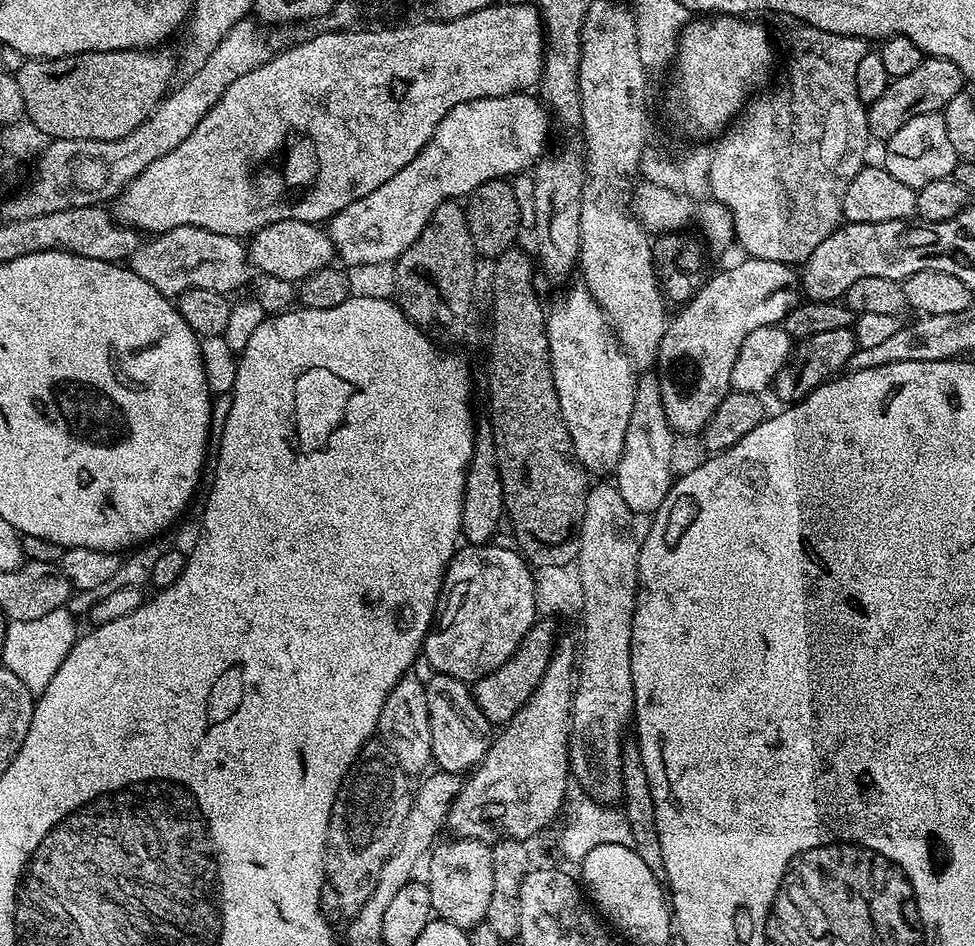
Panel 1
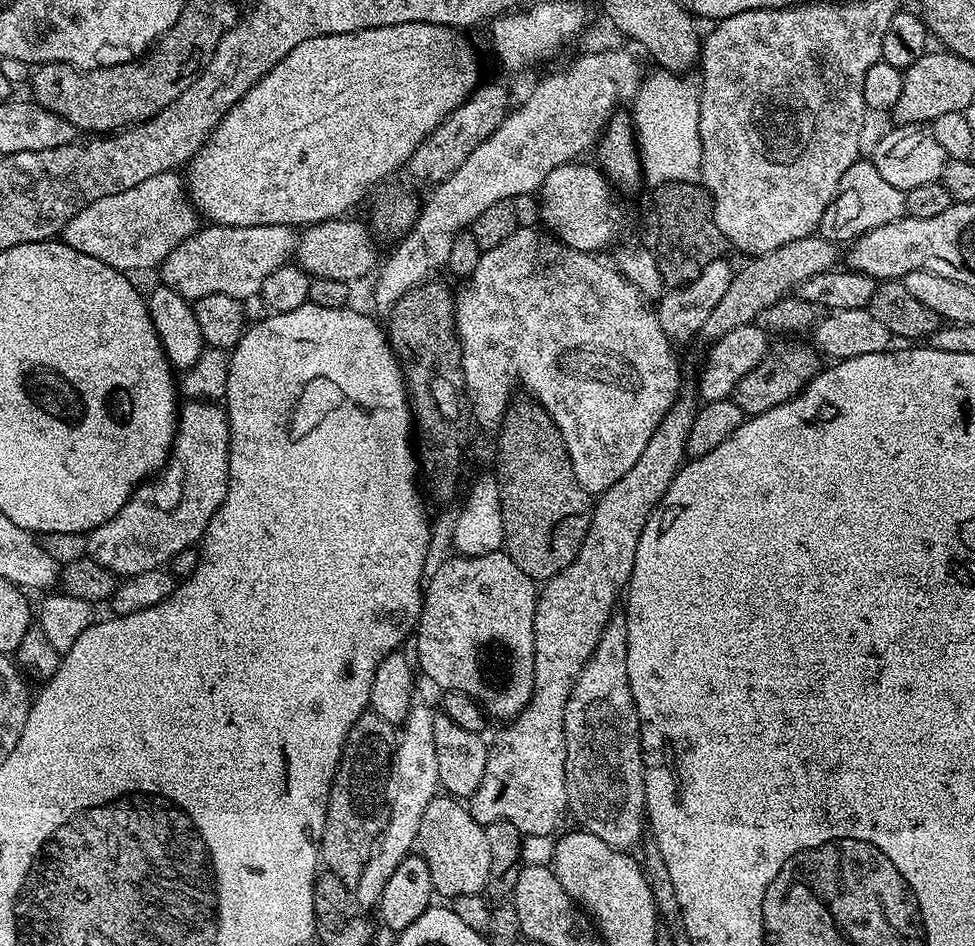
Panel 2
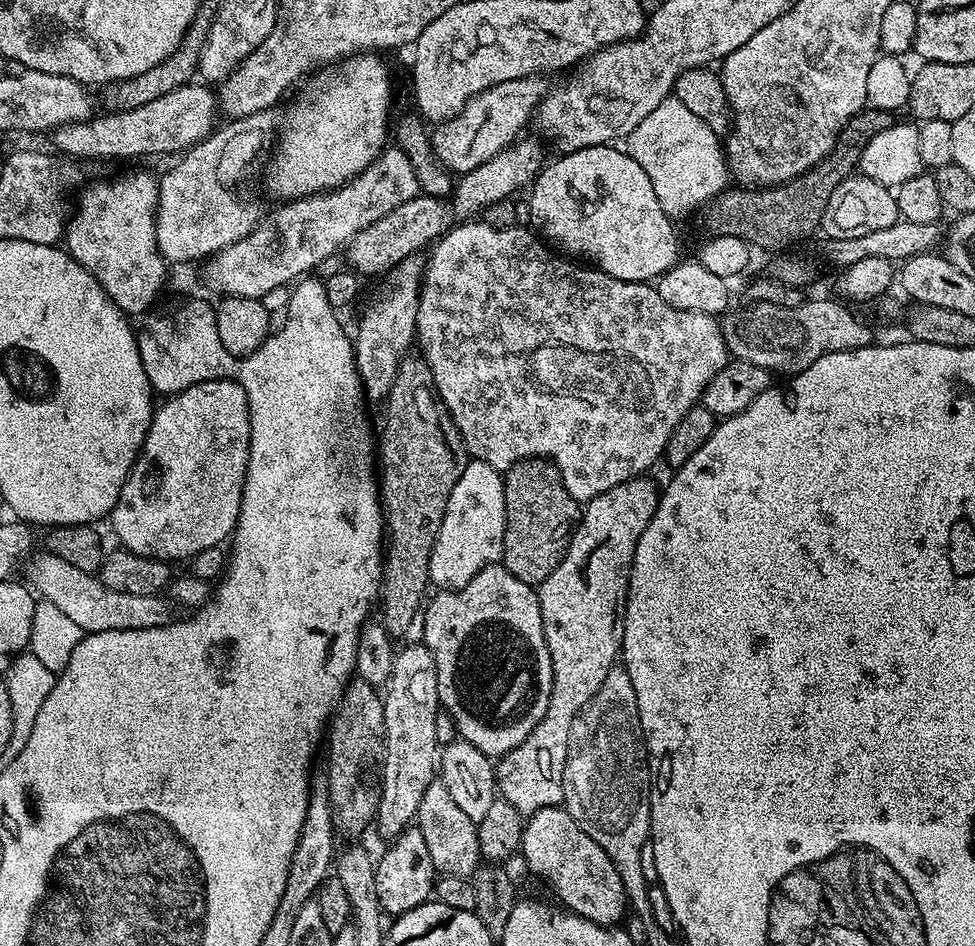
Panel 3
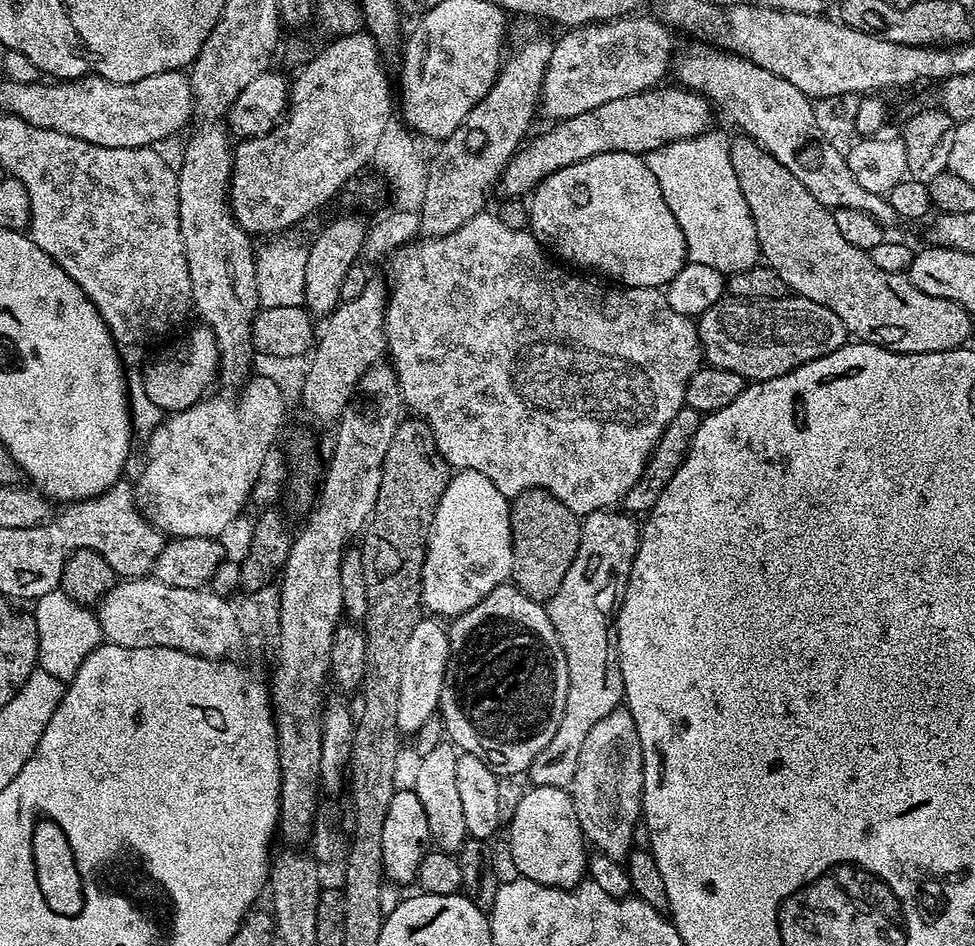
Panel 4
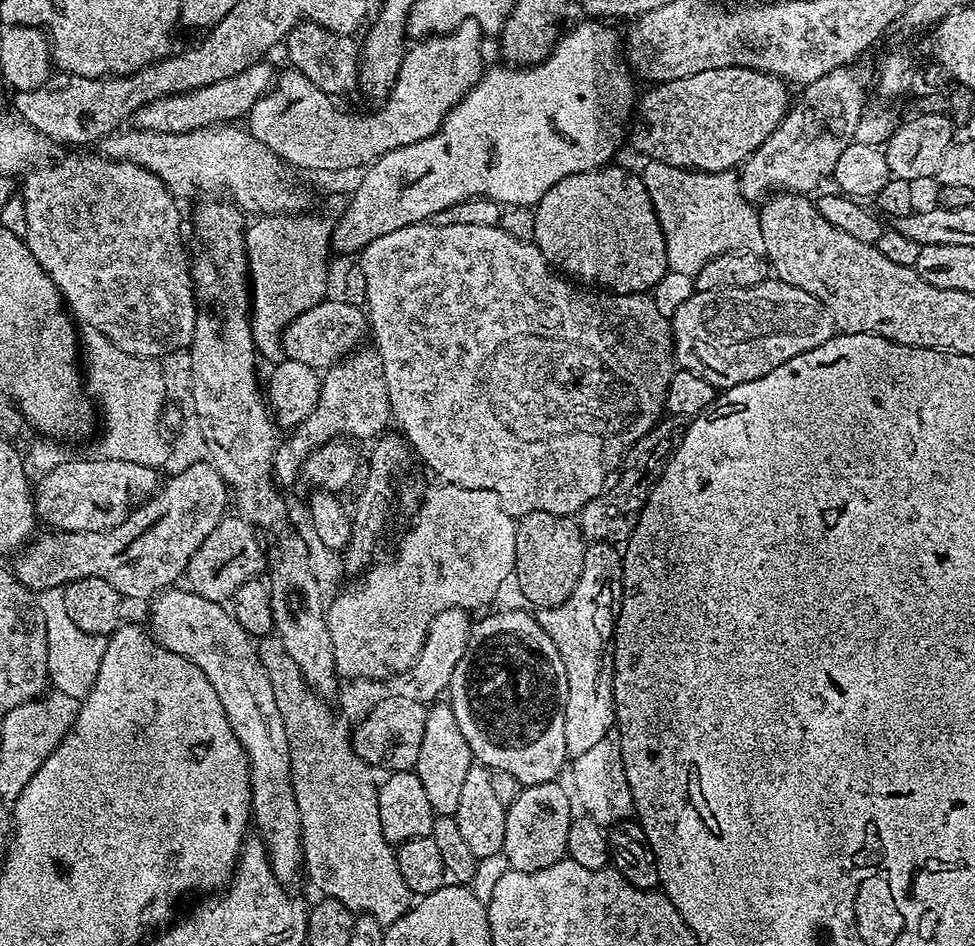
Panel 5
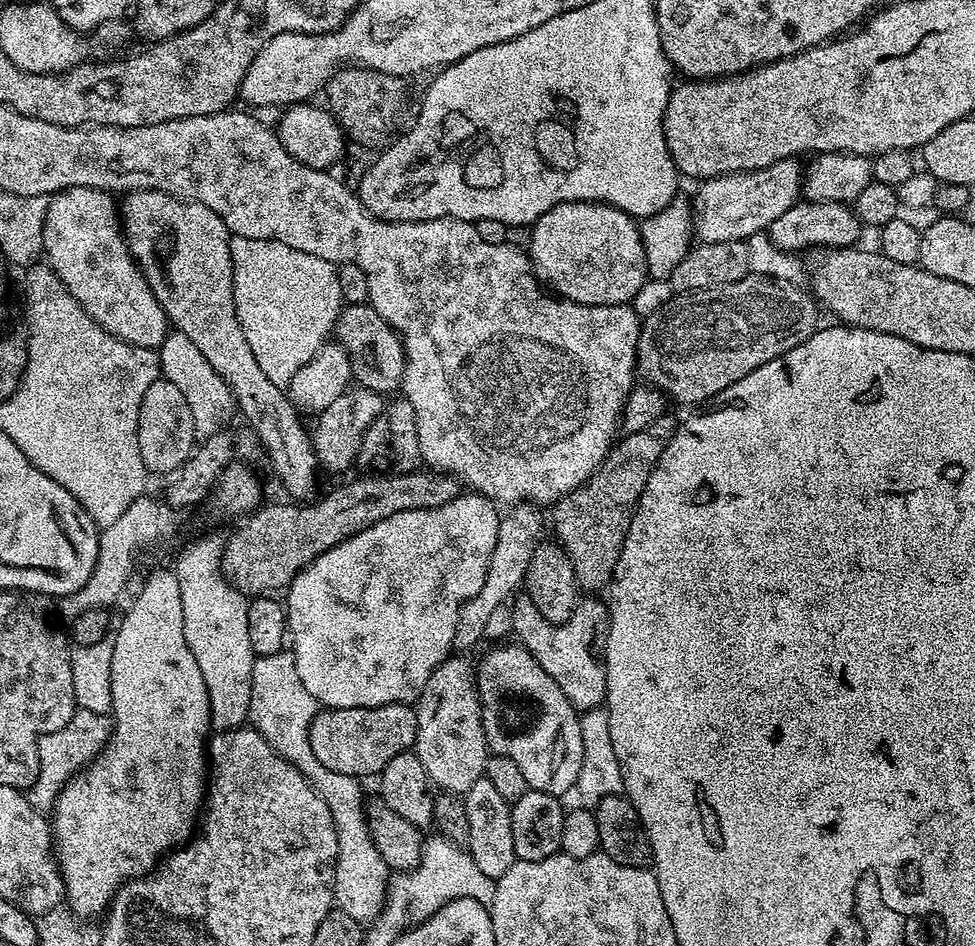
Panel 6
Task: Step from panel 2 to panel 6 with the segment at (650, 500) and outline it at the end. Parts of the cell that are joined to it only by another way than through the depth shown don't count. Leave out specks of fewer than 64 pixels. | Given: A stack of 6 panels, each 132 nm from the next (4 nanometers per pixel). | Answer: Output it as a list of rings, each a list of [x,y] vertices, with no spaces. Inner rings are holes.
[[[527,594],[517,595],[510,604],[510,609],[512,608],[512,628],[516,631],[515,639],[531,653],[538,664],[546,670],[546,674],[550,674],[550,678],[554,678],[558,682],[562,694],[566,694],[566,698],[572,703],[572,707],[581,713],[588,712],[592,708],[599,708],[605,703],[606,670],[604,669],[604,647],[608,641],[609,621],[608,605],[603,599],[584,599],[577,603],[576,609],[570,614],[570,618],[561,624],[546,622],[546,618],[542,618],[542,614],[538,614],[538,606],[534,606],[534,602]]]

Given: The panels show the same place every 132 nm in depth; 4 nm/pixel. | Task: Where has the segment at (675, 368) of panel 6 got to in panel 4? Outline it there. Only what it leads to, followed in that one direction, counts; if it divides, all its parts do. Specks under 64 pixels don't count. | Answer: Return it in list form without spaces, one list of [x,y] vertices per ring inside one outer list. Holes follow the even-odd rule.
[[[795,294],[777,300],[720,299],[698,317],[698,331],[703,359],[713,368],[734,370],[734,374],[743,376],[748,382],[786,374],[806,362],[814,362],[814,358],[838,350],[850,340],[846,326],[842,326],[842,318],[838,318],[834,310],[826,310],[826,306],[818,306],[818,302],[810,302],[810,298]]]

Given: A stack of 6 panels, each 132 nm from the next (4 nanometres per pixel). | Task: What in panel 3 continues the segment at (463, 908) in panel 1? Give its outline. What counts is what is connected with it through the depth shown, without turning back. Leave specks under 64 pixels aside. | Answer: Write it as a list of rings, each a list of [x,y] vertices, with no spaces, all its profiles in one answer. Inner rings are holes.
[[[437,778],[433,780],[430,786],[426,786],[426,794],[422,794],[422,802],[418,806],[418,814],[414,824],[415,827],[422,830],[422,838],[426,838],[430,858],[434,861],[434,866],[440,876],[471,877],[476,869],[481,867],[482,857],[478,846],[478,834],[476,833],[477,821],[466,818],[465,812],[454,803],[450,790],[446,790],[446,786],[440,779]]]

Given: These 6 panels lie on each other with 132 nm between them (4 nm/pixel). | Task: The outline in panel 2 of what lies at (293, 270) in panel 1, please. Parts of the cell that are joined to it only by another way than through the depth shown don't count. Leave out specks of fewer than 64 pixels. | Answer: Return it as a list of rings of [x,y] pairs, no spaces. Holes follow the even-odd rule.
[[[352,218],[323,220],[317,224],[307,225],[299,233],[294,260],[301,270],[318,280],[334,278],[338,282],[348,284],[349,282],[362,281],[360,279],[372,267],[372,271],[377,267],[376,244],[372,241],[373,233],[370,231],[370,228],[370,233],[368,233],[366,225],[359,224],[356,220],[348,219]]]

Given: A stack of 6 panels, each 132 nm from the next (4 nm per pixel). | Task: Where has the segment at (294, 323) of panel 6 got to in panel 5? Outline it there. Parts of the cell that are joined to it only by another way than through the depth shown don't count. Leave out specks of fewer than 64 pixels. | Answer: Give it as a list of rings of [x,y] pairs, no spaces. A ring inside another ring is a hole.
[[[308,215],[260,216],[247,225],[244,241],[248,251],[252,337],[261,349],[279,345],[288,324],[325,299],[333,225],[320,216]]]

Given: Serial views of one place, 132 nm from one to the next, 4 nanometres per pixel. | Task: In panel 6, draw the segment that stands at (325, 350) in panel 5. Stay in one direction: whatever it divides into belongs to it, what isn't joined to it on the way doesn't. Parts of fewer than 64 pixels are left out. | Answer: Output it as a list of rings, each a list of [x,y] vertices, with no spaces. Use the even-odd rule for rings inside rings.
[[[350,304],[341,311],[336,319],[334,329],[335,339],[348,351],[349,356],[359,358],[364,356],[364,380],[363,387],[376,393],[388,394],[401,387],[404,382],[404,342],[400,333],[395,332],[374,310],[372,305]]]

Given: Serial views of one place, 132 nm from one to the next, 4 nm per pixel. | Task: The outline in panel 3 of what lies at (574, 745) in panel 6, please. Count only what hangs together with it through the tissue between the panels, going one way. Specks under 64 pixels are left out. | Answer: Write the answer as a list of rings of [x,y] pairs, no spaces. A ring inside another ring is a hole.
[[[497,562],[486,565],[482,571],[474,574],[474,578],[470,578],[470,582],[466,582],[466,586],[455,590],[437,591],[435,593],[437,596],[433,600],[431,597],[427,601],[422,612],[422,624],[424,620],[422,643],[424,647],[430,650],[430,654],[434,658],[434,666],[438,670],[438,698],[440,699],[441,709],[447,710],[450,714],[459,739],[478,746],[478,750],[482,750],[482,754],[486,754],[489,758],[505,756],[510,750],[514,750],[519,744],[526,742],[526,738],[532,733],[534,726],[538,726],[538,722],[542,722],[542,718],[550,706],[550,698],[552,697],[552,659],[550,658],[550,650],[546,646],[546,634],[542,626],[542,610],[536,593],[537,589],[533,585],[514,578],[514,574],[510,574],[510,570],[506,570],[503,563]]]

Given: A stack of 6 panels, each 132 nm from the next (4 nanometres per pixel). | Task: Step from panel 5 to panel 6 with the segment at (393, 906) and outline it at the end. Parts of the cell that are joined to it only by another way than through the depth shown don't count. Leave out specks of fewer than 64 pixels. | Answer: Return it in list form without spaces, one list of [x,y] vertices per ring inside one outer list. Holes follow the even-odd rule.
[[[290,650],[256,657],[251,676],[249,723],[271,742],[280,756],[286,757],[311,780],[316,792],[330,808],[339,842],[333,901],[356,921],[370,924],[377,919],[386,903],[392,870],[369,836],[366,795],[360,786],[361,781],[352,775],[330,770],[314,756],[310,746],[309,726],[319,711],[319,702],[304,686],[298,675],[296,659]]]

